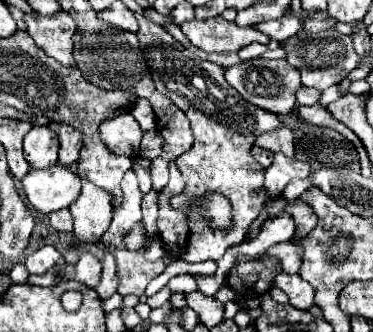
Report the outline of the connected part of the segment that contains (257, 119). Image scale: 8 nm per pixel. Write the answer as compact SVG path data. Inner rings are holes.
M142 26L136 32L136 36L140 40L140 48L144 52L158 92L168 94L168 98L188 116L194 132L192 148L175 160L186 180L186 192L174 196L172 208L190 216L191 232L190 244L186 246L186 252L180 258L189 263L222 258L226 248L244 242L250 222L262 210L266 196L254 194L254 190L264 188L264 170L252 158L250 148L256 136L278 128L280 120L272 112L254 108L254 104L242 100L242 96L238 96L238 92L234 92L234 88L230 88L224 80L222 66L202 60L198 56L186 56L186 48L180 42L176 42L166 28ZM210 192L222 192L222 196L230 200L234 228L212 229L201 214L190 212L190 204L198 198L210 196Z

